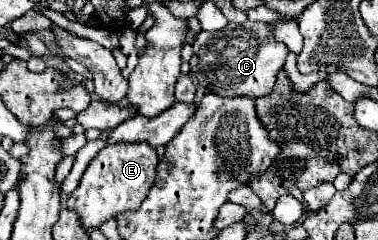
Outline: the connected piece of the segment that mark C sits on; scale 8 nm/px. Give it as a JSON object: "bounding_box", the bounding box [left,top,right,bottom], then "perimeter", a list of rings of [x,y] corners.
{"bounding_box":[191,23,287,97],"perimeter":[[[229,23],[225,29],[221,31],[201,31],[195,41],[193,41],[193,57],[191,57],[191,75],[193,79],[199,81],[199,85],[203,85],[207,91],[215,93],[215,95],[223,95],[223,97],[265,97],[273,91],[275,83],[277,83],[277,73],[283,69],[285,57],[287,57],[287,47],[283,47],[283,43],[275,43],[275,39],[271,39],[271,23],[243,23],[241,27],[237,23]]]}

